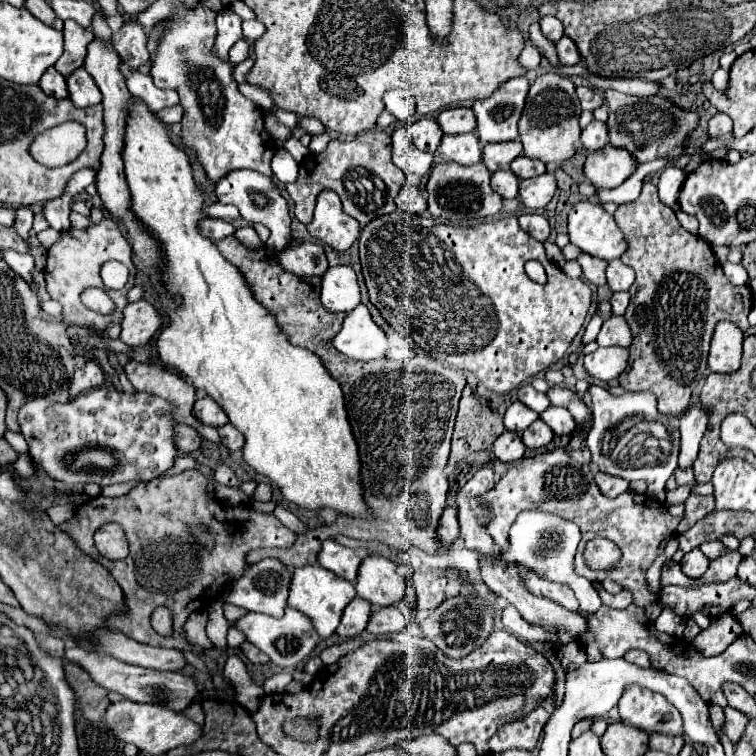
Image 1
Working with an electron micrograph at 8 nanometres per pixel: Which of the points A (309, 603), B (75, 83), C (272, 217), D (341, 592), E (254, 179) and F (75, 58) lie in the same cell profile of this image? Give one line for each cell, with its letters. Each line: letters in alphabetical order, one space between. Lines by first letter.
A D
B
C E
F

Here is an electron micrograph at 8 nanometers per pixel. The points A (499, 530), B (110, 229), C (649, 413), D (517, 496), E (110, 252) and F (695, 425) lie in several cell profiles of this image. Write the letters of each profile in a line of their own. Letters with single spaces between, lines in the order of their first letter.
A D
B E
C
F

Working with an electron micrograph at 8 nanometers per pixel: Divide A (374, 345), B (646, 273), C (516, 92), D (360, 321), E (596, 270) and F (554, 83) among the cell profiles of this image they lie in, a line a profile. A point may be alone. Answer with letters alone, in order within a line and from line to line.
A D
B
C
E
F

